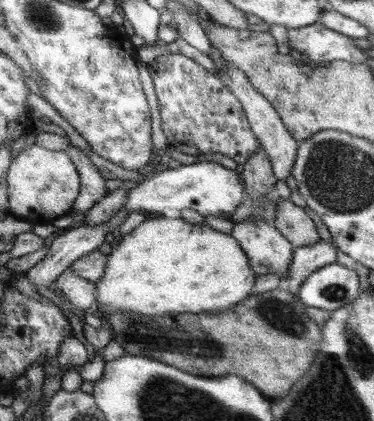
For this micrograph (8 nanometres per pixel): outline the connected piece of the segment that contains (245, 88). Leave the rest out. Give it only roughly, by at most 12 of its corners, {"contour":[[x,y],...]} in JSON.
{"contour":[[213,60],[239,98],[276,180],[291,177],[299,141],[233,63]]}

